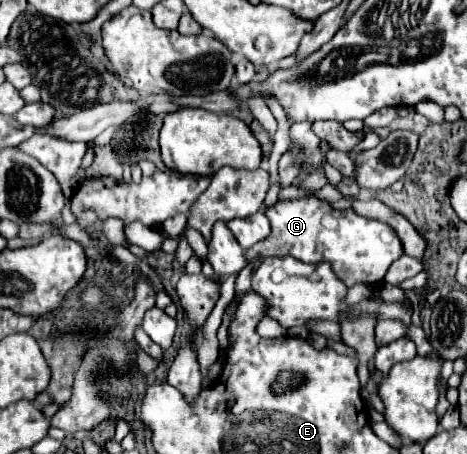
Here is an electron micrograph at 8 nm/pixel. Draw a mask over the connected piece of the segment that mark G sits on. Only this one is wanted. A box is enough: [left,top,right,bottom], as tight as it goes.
[245,198,403,286]

